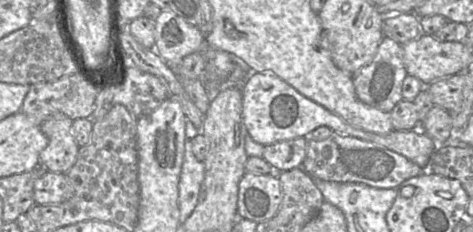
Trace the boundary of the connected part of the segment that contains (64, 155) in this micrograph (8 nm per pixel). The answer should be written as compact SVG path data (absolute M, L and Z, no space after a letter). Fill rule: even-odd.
M53 114L45 119L41 125L41 131L48 138L48 145L41 151L39 161L48 171L66 173L76 161L79 146L72 134L73 120L64 114Z

